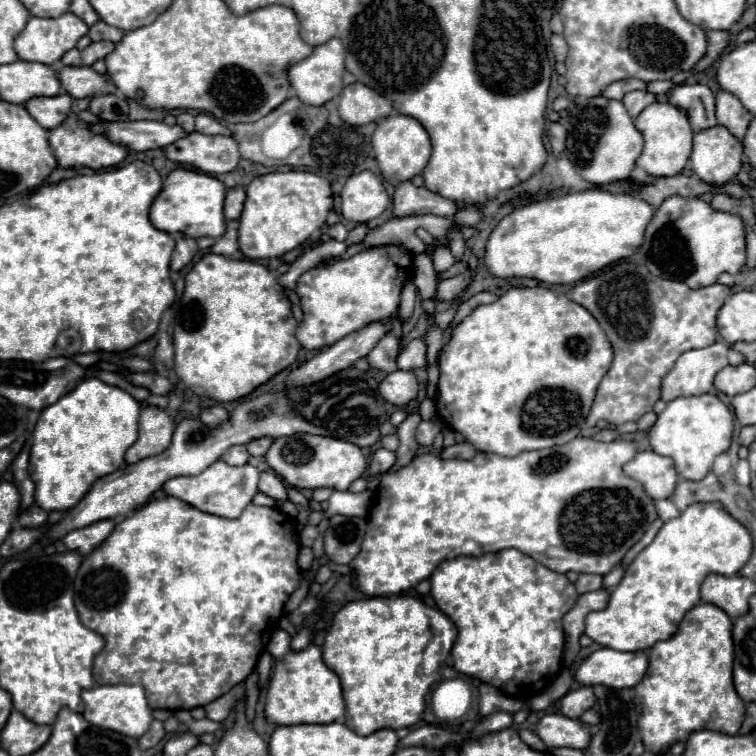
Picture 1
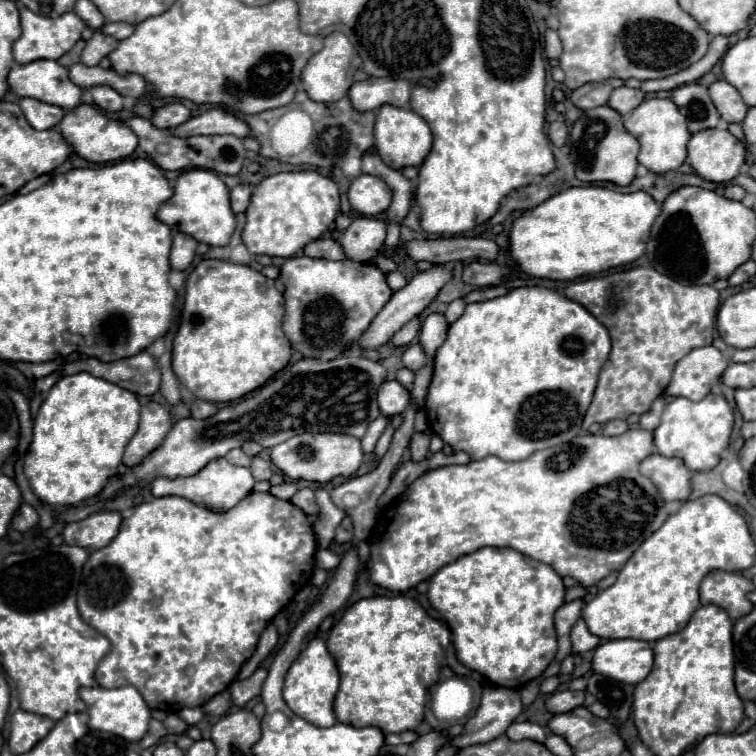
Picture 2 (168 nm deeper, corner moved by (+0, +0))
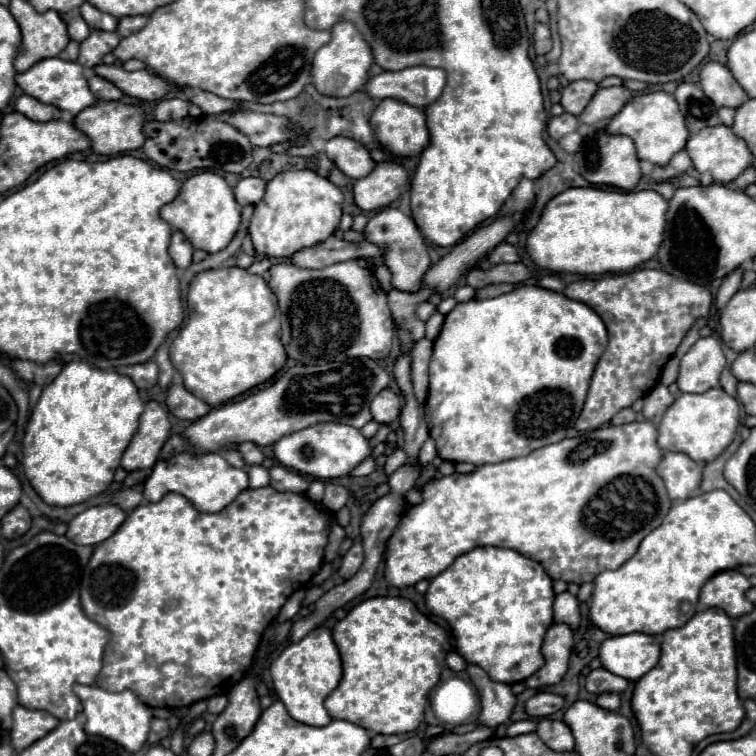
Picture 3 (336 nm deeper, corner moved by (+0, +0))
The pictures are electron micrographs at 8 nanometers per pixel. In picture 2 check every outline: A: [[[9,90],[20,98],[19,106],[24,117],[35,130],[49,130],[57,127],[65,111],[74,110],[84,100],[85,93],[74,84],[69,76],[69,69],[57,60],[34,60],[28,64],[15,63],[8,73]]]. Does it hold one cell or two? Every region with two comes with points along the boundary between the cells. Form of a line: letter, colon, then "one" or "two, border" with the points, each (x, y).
A: two, border (20, 99), (24, 96), (34, 97), (41, 101), (61, 106), (65, 110)

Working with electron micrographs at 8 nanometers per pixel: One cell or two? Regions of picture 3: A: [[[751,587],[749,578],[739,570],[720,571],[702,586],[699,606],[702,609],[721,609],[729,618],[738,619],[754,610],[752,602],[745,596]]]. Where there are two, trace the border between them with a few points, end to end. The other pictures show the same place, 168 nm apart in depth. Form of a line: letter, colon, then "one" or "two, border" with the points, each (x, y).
A: one

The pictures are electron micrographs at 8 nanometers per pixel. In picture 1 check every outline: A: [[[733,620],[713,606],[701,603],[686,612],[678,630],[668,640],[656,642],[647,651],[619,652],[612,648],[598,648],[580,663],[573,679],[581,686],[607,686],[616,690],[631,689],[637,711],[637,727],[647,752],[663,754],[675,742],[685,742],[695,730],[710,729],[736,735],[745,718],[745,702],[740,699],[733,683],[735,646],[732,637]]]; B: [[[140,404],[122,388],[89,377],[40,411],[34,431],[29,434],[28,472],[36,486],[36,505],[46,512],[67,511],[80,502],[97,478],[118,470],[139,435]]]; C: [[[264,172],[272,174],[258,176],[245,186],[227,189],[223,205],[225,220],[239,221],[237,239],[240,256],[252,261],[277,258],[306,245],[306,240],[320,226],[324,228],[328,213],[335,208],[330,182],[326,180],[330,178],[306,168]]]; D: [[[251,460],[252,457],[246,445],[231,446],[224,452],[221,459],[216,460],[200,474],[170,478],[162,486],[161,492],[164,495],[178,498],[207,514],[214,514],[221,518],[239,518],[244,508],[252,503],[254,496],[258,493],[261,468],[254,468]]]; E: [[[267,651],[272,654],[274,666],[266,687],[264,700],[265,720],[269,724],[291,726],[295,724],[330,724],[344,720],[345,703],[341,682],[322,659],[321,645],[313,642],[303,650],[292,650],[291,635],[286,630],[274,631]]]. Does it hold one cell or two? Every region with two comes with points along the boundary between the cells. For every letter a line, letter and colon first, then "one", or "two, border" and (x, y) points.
A: two, border (647, 651), (648, 665), (646, 671), (643, 678), (631, 689)
B: one
C: two, border (245, 186), (245, 197), (239, 220)
D: two, border (220, 459), (223, 459), (230, 465), (237, 466), (250, 462)
E: one

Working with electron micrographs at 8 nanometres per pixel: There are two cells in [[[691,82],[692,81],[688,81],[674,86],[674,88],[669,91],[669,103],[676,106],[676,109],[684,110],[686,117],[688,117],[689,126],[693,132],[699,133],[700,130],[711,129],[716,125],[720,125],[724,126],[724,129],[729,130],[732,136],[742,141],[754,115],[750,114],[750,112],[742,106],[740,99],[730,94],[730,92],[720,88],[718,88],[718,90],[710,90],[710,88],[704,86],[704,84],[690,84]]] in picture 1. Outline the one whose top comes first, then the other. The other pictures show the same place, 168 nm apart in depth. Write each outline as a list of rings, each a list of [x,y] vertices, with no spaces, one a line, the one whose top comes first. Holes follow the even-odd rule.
[[[692,81],[674,86],[669,103],[676,109],[684,110],[689,126],[694,133],[718,125],[715,116],[715,93],[704,84],[690,84]]]
[[[720,88],[715,93],[715,116],[718,125],[724,126],[724,129],[741,141],[754,118],[754,115],[742,106],[739,98]]]

